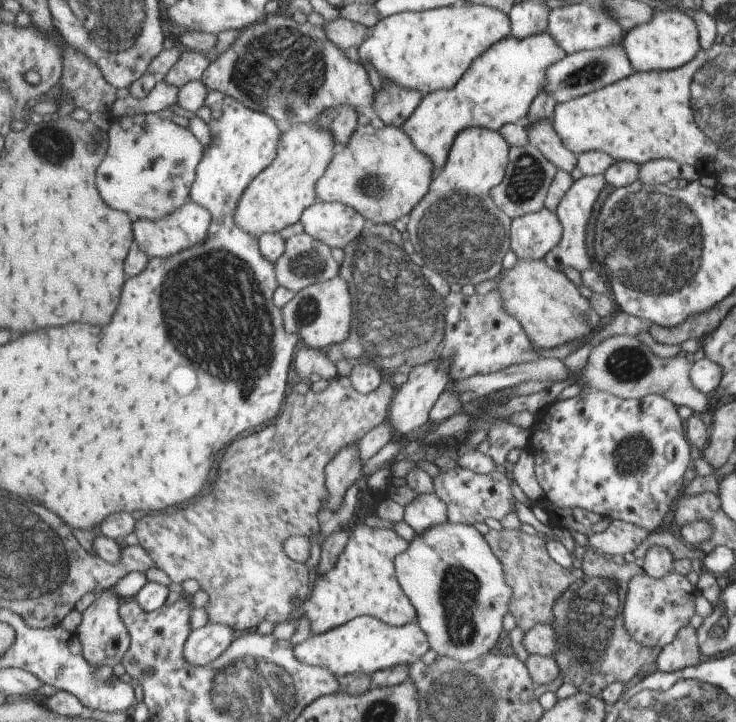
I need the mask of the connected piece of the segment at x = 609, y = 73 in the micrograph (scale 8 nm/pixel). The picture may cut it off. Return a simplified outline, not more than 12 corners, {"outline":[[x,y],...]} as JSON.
{"outline":[[622,44],[567,55],[543,90],[556,104],[633,73]]}

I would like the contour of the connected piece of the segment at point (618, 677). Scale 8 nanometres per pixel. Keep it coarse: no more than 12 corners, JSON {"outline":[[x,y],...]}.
{"outline":[[590,546],[555,603],[564,682],[599,697],[656,661],[624,627],[645,574]]}

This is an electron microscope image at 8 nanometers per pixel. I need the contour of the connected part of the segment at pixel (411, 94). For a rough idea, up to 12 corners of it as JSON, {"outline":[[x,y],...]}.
{"outline":[[385,83],[372,108],[385,126],[402,128],[423,96]]}

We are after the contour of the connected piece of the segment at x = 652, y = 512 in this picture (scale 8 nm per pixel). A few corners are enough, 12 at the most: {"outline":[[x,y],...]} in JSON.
{"outline":[[595,389],[538,412],[544,506],[654,533],[684,488],[674,403]]}

